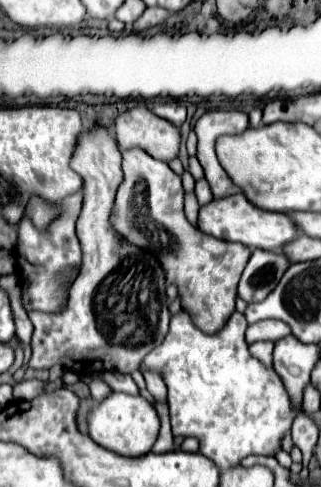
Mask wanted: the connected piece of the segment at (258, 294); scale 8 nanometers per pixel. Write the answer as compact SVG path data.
M255 249L239 281L239 297L247 303L263 301L279 283L289 267L289 259L283 253Z

